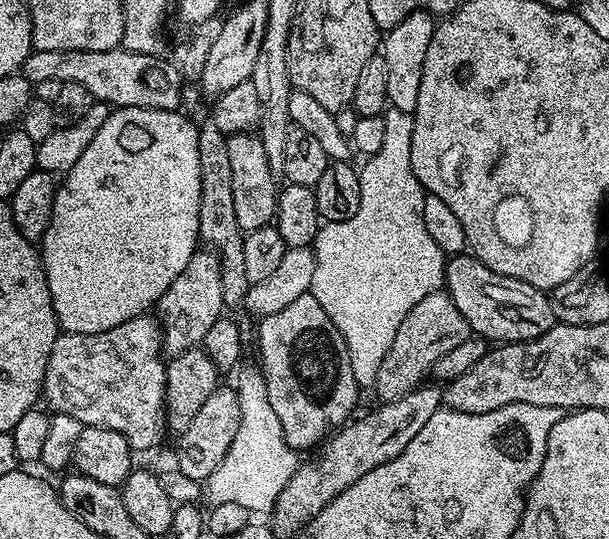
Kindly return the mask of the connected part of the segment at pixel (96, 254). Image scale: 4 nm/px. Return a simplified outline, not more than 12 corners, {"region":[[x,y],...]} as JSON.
{"region":[[120,107],[41,241],[66,333],[148,314],[200,242],[198,126]]}

